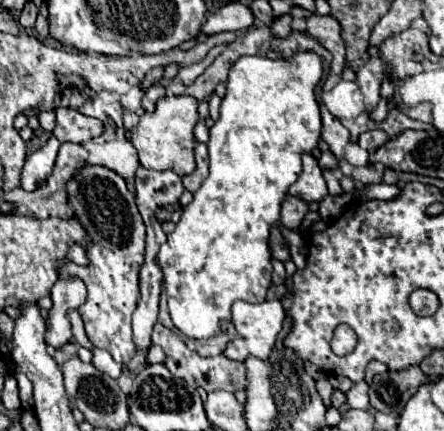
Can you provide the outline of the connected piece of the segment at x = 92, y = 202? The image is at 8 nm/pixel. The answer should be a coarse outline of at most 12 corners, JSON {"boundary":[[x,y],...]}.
{"boundary":[[85,166],[67,184],[93,238],[79,308],[89,340],[115,362],[137,352],[145,226],[125,180]]}

